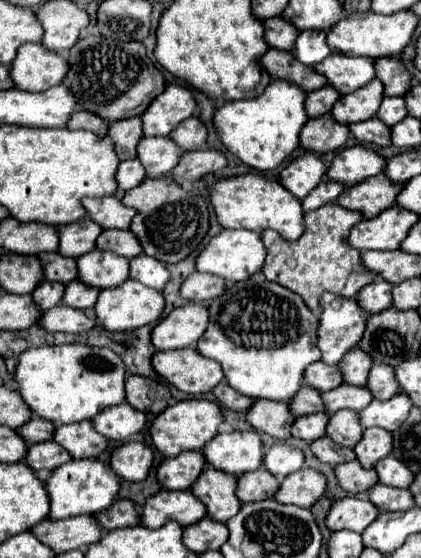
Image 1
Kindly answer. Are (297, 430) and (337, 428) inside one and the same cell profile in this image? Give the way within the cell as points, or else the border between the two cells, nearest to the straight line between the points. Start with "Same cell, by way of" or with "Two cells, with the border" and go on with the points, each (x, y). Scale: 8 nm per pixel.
Two cells, with the border (310, 442), (325, 437), (325, 430), (327, 429), (329, 416)

